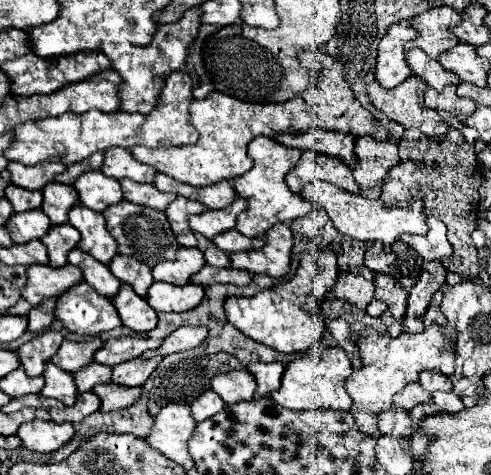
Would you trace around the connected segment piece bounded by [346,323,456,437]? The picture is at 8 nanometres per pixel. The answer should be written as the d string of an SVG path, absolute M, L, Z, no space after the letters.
M432 323L422 333L400 333L398 337L392 337L390 333L382 335L372 327L364 327L360 331L360 341L356 343L362 357L362 369L354 371L346 381L346 391L354 401L350 413L354 415L360 431L372 437L380 437L380 431L376 427L378 415L392 403L390 399L394 393L402 391L404 385L416 383L420 379L422 369L436 369L444 375L452 375L456 361L454 343L456 341L446 335L444 327L438 323Z

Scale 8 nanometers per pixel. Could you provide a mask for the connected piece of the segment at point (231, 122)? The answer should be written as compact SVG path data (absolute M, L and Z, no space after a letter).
M320 51L320 103L306 103L306 99L292 99L284 103L268 103L268 105L254 105L240 101L236 97L228 97L224 93L212 91L206 99L192 101L190 105L190 123L200 133L196 145L188 147L168 147L168 149L148 149L148 147L134 147L132 155L138 161L158 169L160 173L190 183L194 187L206 187L220 181L230 181L246 171L250 171L250 157L246 153L248 143L258 137L276 137L278 133L304 133L314 127L330 129L330 131L344 131L352 135L370 135L378 141L388 139L388 129L366 111L358 99L354 97L348 79L344 75L344 65L332 55Z

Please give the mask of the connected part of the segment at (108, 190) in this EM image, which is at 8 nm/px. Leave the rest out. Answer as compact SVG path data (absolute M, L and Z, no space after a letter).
M88 171L80 175L74 183L74 189L78 191L80 203L98 213L102 213L110 205L124 201L120 183L106 177L102 171Z

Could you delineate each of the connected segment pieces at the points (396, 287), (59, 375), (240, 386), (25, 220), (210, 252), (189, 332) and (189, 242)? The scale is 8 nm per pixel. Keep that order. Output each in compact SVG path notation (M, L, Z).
M378 273L376 275L376 299L386 301L394 319L398 319L398 321L404 319L408 291L404 291L404 287L400 287L400 283L396 283L396 279L392 279L390 275Z
M48 361L46 371L44 371L44 379L46 379L46 385L42 389L44 397L60 399L64 405L72 405L76 401L78 391L76 391L72 373L66 373L64 369L60 369Z
M228 371L222 375L216 375L212 379L212 389L230 405L240 401L250 401L256 391L256 379L250 371Z
M40 209L14 213L6 221L6 229L12 235L14 243L28 243L34 239L42 239L50 229L50 219Z
M200 237L200 239L198 239L198 249L204 253L208 265L212 265L212 267L228 267L228 265L230 265L228 253L220 251L210 239Z
M180 327L176 329L172 335L168 335L162 345L158 349L148 351L150 357L166 357L178 351L186 351L186 349L194 349L200 343L204 343L204 339L208 337L208 329L206 327Z
M178 197L174 203L170 203L166 207L166 217L168 217L170 227L172 227L176 239L182 247L196 247L196 237L188 227L188 217L200 215L204 211L206 211L204 205L190 201L190 199L184 199L184 197Z

